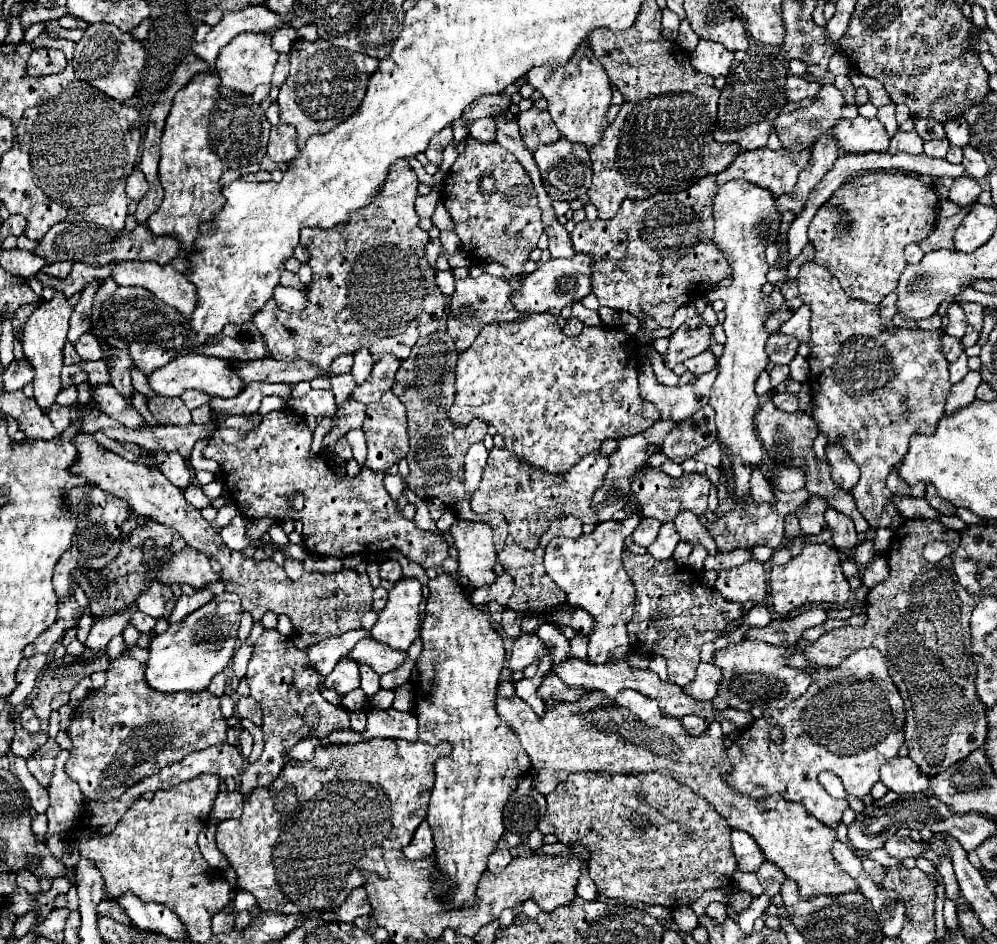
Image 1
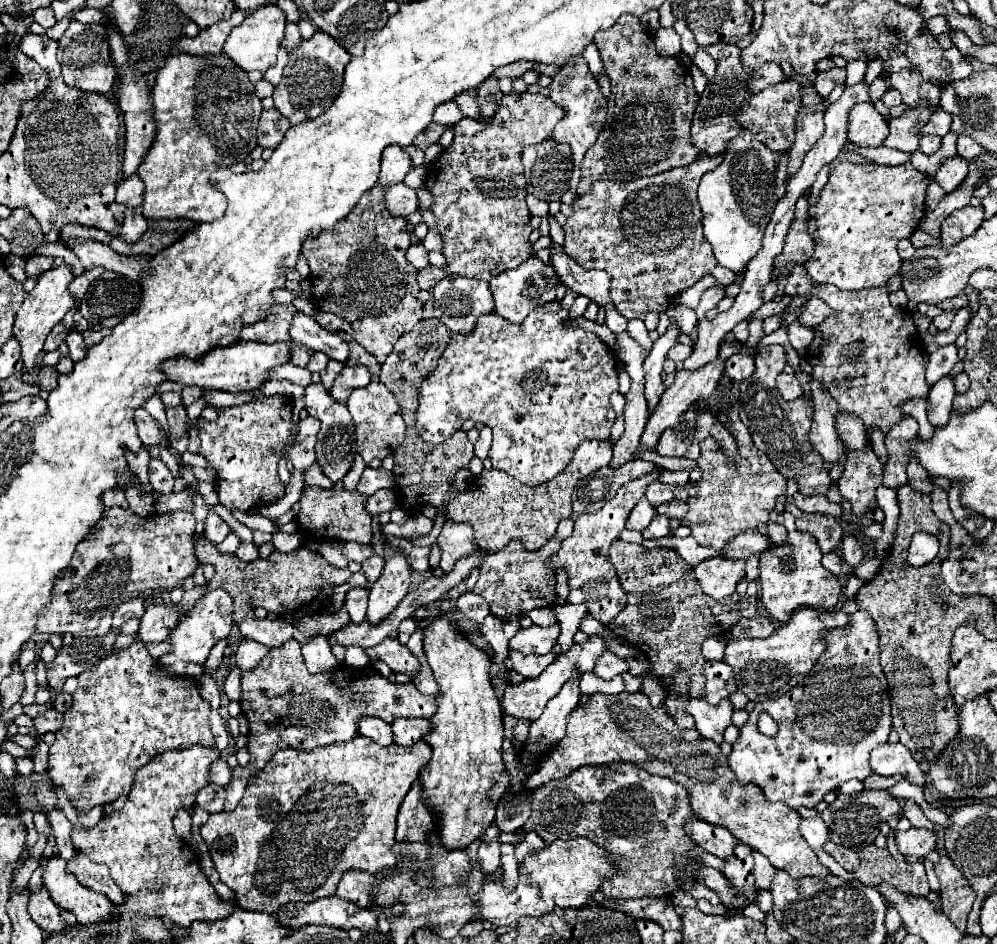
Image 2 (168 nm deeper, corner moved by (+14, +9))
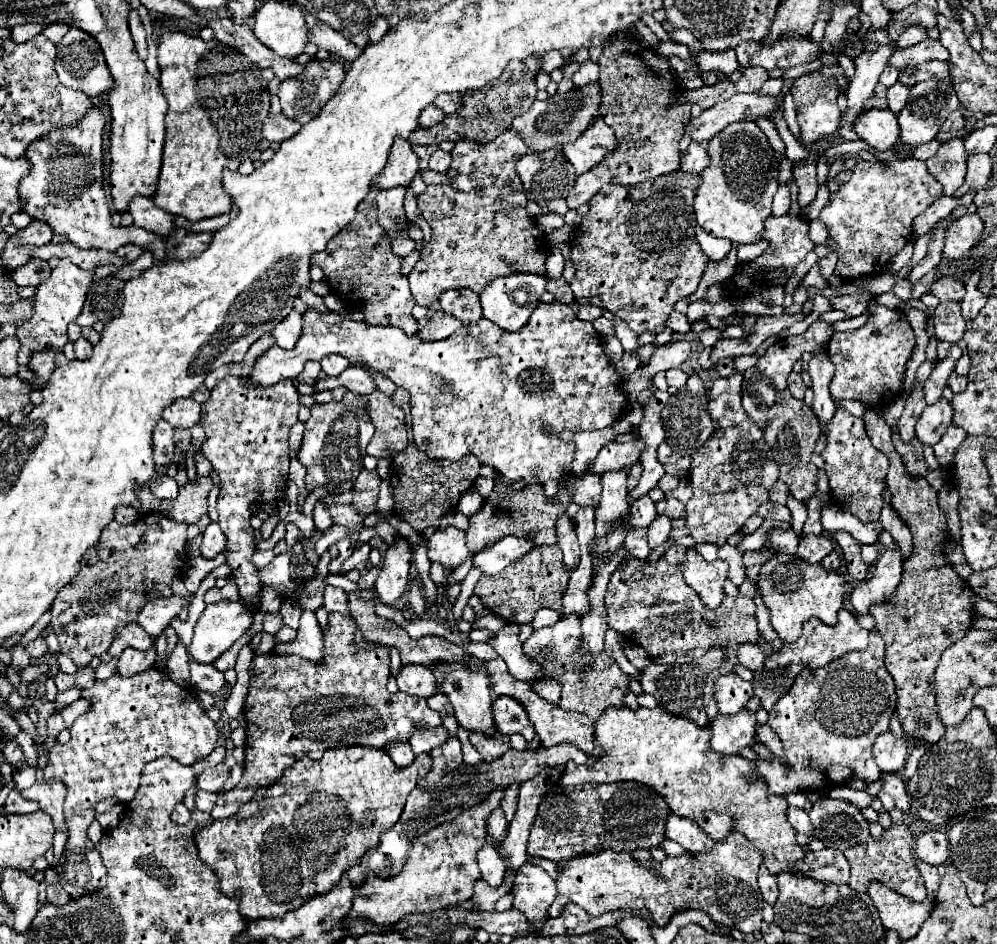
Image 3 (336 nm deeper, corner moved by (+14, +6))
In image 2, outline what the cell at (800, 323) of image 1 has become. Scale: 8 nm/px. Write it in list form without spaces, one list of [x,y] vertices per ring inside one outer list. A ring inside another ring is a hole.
[[[812,297],[810,301],[806,301],[802,305],[802,313],[800,313],[800,321],[806,325],[806,327],[814,327],[814,325],[820,325],[826,317],[834,315],[834,309],[828,307],[822,299],[818,297]]]

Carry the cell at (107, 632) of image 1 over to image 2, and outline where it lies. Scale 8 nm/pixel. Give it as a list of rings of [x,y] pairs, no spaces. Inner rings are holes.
[[[138,597],[138,599],[130,599],[128,603],[120,605],[116,609],[116,615],[114,615],[114,627],[120,627],[126,619],[140,619],[144,615],[146,607],[144,607],[144,599]]]

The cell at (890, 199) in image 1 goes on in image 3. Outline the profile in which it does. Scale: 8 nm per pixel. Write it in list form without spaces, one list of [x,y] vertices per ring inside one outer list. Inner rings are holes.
[[[916,158],[884,164],[858,162],[852,168],[850,180],[842,182],[840,190],[830,194],[828,204],[820,212],[820,222],[838,246],[834,274],[844,280],[854,280],[884,272],[890,258],[908,242],[912,220],[940,196],[940,182],[928,174],[926,164]]]

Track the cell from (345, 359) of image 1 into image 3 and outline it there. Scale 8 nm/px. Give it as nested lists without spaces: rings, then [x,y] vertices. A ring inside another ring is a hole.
[[[308,362],[306,366],[304,366],[304,370],[302,370],[302,374],[298,376],[298,380],[300,382],[306,382],[306,384],[312,384],[312,382],[316,382],[318,380],[318,374],[320,374],[320,362]]]

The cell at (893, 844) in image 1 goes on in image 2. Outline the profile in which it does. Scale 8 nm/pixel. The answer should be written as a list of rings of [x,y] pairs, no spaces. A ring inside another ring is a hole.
[[[908,829],[896,833],[896,845],[904,855],[914,855],[918,859],[924,859],[928,853],[936,851],[938,835],[932,829]]]

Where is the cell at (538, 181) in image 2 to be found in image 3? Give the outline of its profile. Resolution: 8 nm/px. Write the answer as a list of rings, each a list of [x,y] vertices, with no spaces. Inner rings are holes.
[[[546,150],[544,154],[526,154],[516,162],[516,172],[524,184],[526,198],[536,202],[540,208],[564,214],[568,210],[566,198],[576,182],[576,174],[572,170],[572,164],[560,150]]]

